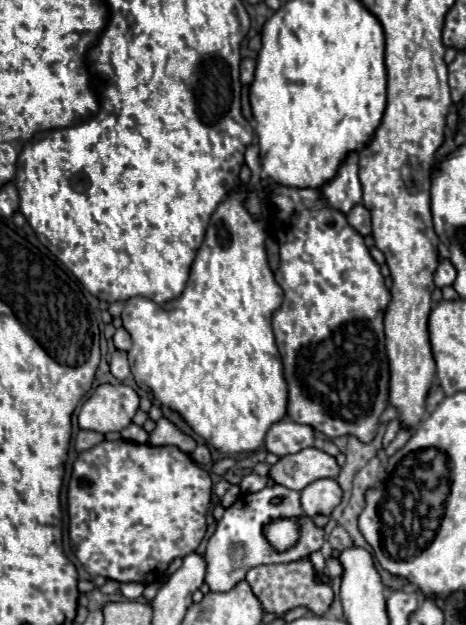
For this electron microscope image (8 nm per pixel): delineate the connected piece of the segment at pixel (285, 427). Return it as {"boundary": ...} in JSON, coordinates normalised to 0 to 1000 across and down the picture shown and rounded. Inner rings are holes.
{"boundary":[[[605,670],[588,677],[571,696],[571,718],[597,731],[639,725],[674,709],[674,686],[661,680],[631,677],[622,670]]]}

